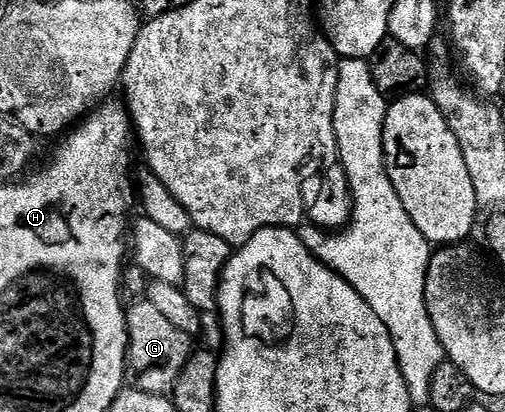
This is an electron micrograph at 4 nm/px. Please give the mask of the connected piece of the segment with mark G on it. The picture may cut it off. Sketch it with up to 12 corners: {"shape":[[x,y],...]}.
{"shape":[[155,305],[125,316],[125,383],[168,396],[191,354]]}

